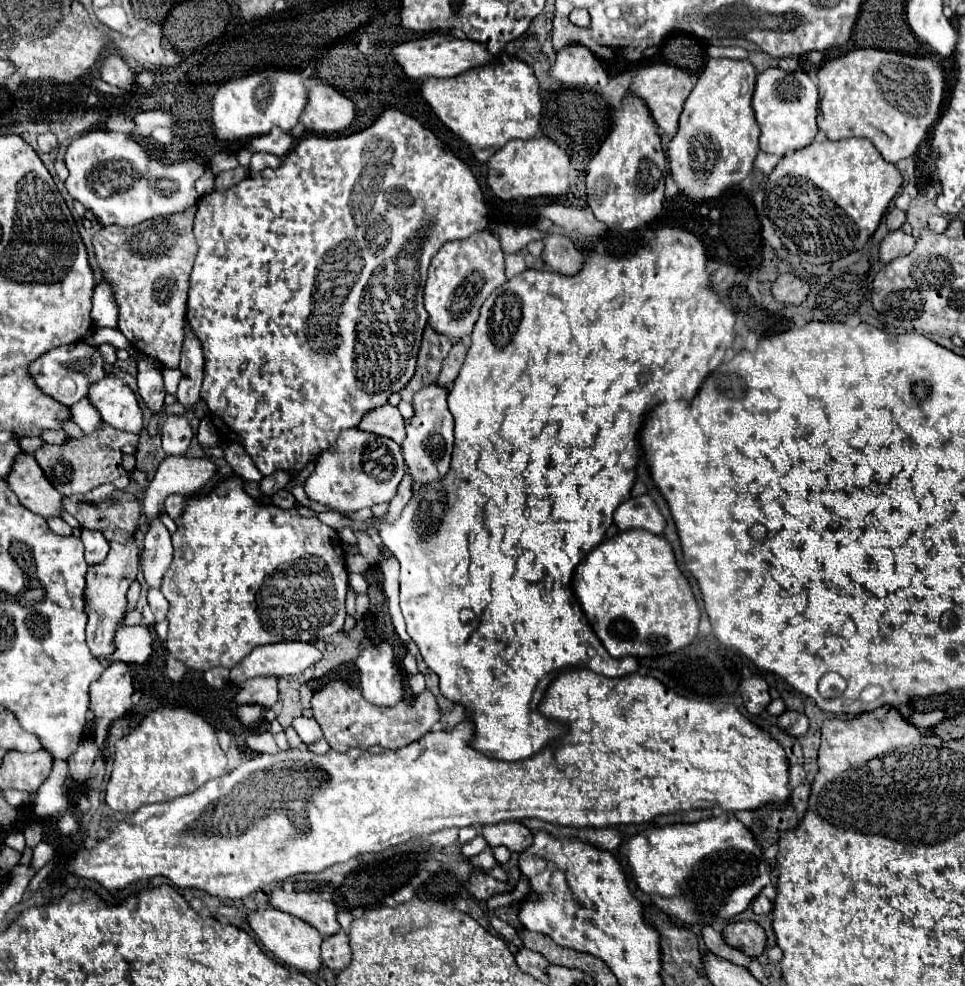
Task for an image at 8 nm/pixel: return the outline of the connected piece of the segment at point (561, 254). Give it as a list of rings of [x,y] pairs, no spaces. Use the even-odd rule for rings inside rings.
[[[546,235],[544,237],[544,263],[562,275],[574,275],[580,271],[584,255],[578,247],[564,235]]]

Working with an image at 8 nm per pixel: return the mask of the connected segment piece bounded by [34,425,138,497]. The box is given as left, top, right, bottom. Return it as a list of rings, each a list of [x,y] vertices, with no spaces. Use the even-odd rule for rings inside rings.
[[[102,425],[102,429],[96,435],[84,435],[82,439],[70,439],[66,445],[44,445],[34,453],[34,459],[46,473],[48,481],[66,497],[76,493],[88,493],[96,489],[98,485],[110,483],[116,489],[126,489],[130,483],[130,475],[124,471],[122,453],[120,447],[130,443],[130,439],[138,439],[136,435],[122,433],[114,427]]]

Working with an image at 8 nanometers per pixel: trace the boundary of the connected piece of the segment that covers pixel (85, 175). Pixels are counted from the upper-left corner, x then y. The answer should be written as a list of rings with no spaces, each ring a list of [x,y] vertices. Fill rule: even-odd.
[[[88,131],[74,139],[64,161],[70,171],[64,183],[70,197],[92,211],[100,225],[116,223],[120,227],[134,227],[150,217],[180,213],[194,205],[198,199],[194,183],[204,173],[204,167],[196,161],[164,165],[152,159],[132,137],[106,131]]]

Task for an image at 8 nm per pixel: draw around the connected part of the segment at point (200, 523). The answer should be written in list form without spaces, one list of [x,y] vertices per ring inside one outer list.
[[[240,477],[222,479],[208,493],[196,493],[196,495],[188,497],[184,501],[182,515],[176,517],[174,523],[178,527],[176,533],[172,535],[174,561],[172,561],[170,569],[166,571],[166,575],[162,579],[160,591],[164,593],[164,597],[170,603],[170,609],[168,609],[170,631],[168,631],[166,647],[168,647],[170,655],[174,659],[182,661],[186,667],[190,667],[194,671],[208,671],[212,667],[228,667],[230,669],[232,665],[242,661],[242,657],[246,657],[258,645],[284,643],[284,641],[286,643],[288,641],[312,641],[312,639],[324,639],[324,637],[330,637],[330,635],[342,631],[344,617],[346,617],[344,595],[346,595],[346,589],[348,589],[348,571],[346,571],[346,563],[344,563],[342,543],[338,539],[336,529],[324,525],[316,517],[310,517],[310,519],[300,517],[294,509],[280,509],[276,505],[262,505],[262,503],[258,503],[256,499],[252,499],[244,491]]]

